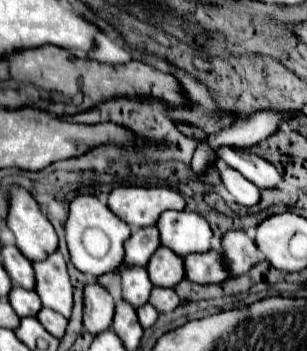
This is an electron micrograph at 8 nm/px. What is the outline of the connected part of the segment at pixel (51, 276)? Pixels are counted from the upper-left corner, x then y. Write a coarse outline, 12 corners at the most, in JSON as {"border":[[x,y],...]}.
{"border":[[59,251],[33,263],[43,307],[71,317],[73,287]]}

